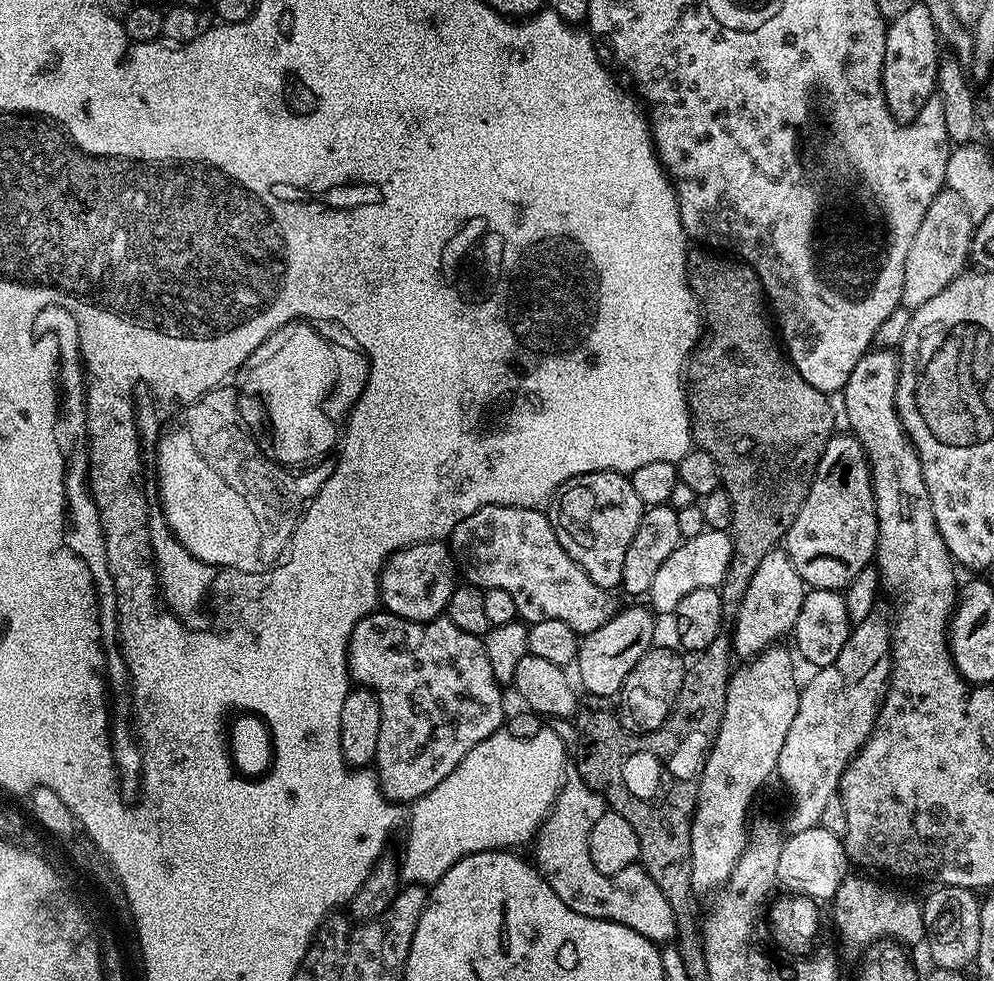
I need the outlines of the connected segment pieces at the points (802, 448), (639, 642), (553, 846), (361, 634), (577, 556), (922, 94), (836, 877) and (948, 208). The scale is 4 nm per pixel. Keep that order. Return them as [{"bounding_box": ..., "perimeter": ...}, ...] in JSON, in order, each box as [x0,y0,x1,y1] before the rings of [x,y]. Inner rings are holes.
[{"bounding_box":[686,250,837,618],"perimeter":[[[692,250],[688,254],[688,284],[700,303],[702,313],[702,335],[698,347],[686,361],[686,395],[692,417],[693,445],[710,454],[718,463],[720,475],[724,472],[722,468],[744,468],[744,472],[752,472],[752,464],[748,464],[748,460],[740,460],[740,456],[736,456],[736,448],[757,448],[760,456],[768,452],[769,467],[768,472],[764,472],[764,484],[768,484],[768,508],[732,508],[732,557],[726,578],[718,589],[725,617],[732,618],[762,558],[766,558],[766,554],[770,554],[770,550],[787,537],[810,490],[828,440],[837,431],[836,415],[829,393],[814,390],[814,386],[798,374],[788,359],[770,319],[762,282],[750,265],[724,254]]]},{"bounding_box":[574,607,657,697],"perimeter":[[[647,607],[644,608],[624,608],[621,612],[619,609],[605,624],[598,626],[598,630],[581,639],[574,669],[580,675],[579,687],[584,687],[587,695],[615,697],[626,682],[626,674],[634,670],[638,658],[653,647],[652,635],[656,632],[657,617]]]},{"bounding_box":[534,774,676,946],"perimeter":[[[578,774],[565,775],[560,785],[560,793],[556,795],[551,810],[544,817],[544,823],[540,825],[534,837],[536,869],[542,874],[542,878],[546,878],[550,890],[554,890],[554,894],[558,894],[558,898],[562,898],[562,902],[566,902],[570,910],[590,918],[618,922],[634,930],[634,934],[642,934],[642,938],[652,941],[657,946],[667,945],[676,939],[676,912],[670,906],[670,902],[666,902],[662,890],[658,890],[654,878],[646,874],[644,867],[635,863],[626,870],[618,870],[618,874],[607,876],[594,870],[594,862],[590,862],[590,830],[594,830],[594,822],[602,818],[605,810],[603,796],[599,796],[583,778]]]},{"bounding_box":[348,610,506,806],"perimeter":[[[377,610],[362,618],[358,626],[350,634],[348,643],[348,675],[359,687],[368,688],[376,695],[382,710],[382,730],[378,730],[378,750],[374,761],[374,771],[376,779],[380,782],[380,789],[386,799],[401,806],[411,805],[413,800],[422,798],[434,790],[434,786],[445,783],[448,777],[455,773],[458,762],[478,746],[486,738],[490,738],[495,732],[501,731],[506,724],[506,711],[504,712],[504,696],[502,686],[494,678],[494,670],[490,670],[490,658],[486,658],[486,646],[481,637],[474,634],[466,634],[466,630],[454,626],[447,618],[437,618],[427,622],[418,620],[407,620],[401,616],[396,616],[387,610]]]},{"bounding_box":[554,472,646,590],"perimeter":[[[587,472],[564,483],[555,497],[554,523],[562,550],[582,566],[582,570],[598,587],[605,590],[620,588],[622,561],[626,546],[638,530],[638,522],[646,507],[634,494],[631,479],[622,472]]]},{"bounding_box":[880,2,942,124],"perimeter":[[[917,2],[910,10],[898,14],[887,25],[882,37],[882,67],[880,85],[886,98],[886,106],[895,120],[909,124],[926,106],[926,102],[937,91],[936,75],[940,70],[942,43],[934,21],[926,6]]]},{"bounding_box":[776,826,850,902],"perimeter":[[[819,826],[793,832],[787,838],[789,840],[785,844],[779,845],[776,875],[779,887],[786,888],[784,890],[792,894],[809,896],[817,902],[831,901],[835,897],[838,886],[842,886],[845,876],[850,872],[850,861],[844,849],[843,839]]]},{"bounding_box":[902,190,974,310],"perimeter":[[[941,190],[934,202],[930,202],[930,210],[926,210],[926,218],[922,218],[922,226],[918,226],[918,234],[914,234],[914,242],[910,242],[910,251],[906,253],[902,282],[902,304],[905,309],[915,310],[930,302],[934,294],[946,290],[948,283],[965,271],[972,251],[973,227],[974,221],[968,213],[966,202],[962,202],[956,192]]]}]

